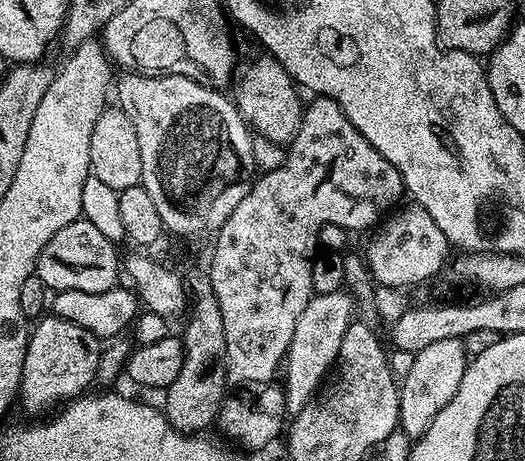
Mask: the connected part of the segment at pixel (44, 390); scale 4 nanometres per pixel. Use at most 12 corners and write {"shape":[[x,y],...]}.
{"shape":[[44,315],[18,399],[50,413],[96,383],[98,336]]}

